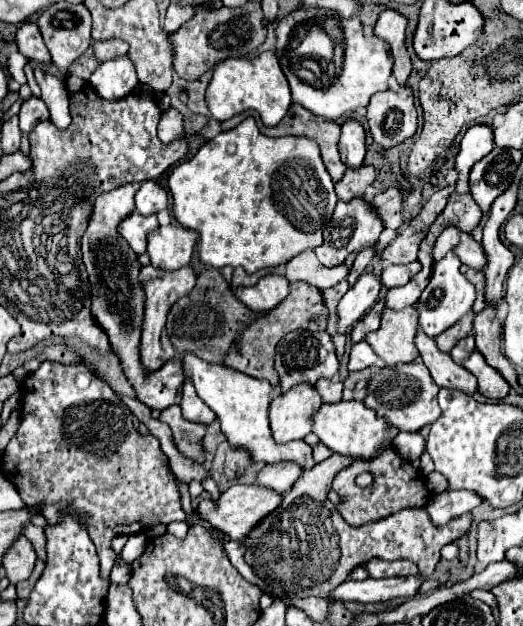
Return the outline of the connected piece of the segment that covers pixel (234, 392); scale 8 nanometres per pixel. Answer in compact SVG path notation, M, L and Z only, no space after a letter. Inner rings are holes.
M194 355L184 357L184 375L192 379L198 397L216 413L222 433L234 449L242 449L250 455L252 461L296 461L302 469L310 469L314 465L312 447L304 441L290 441L278 445L272 439L270 423L268 423L268 405L270 405L270 383L264 379L254 379L250 375L238 373L234 369L226 369L218 363L206 363Z

